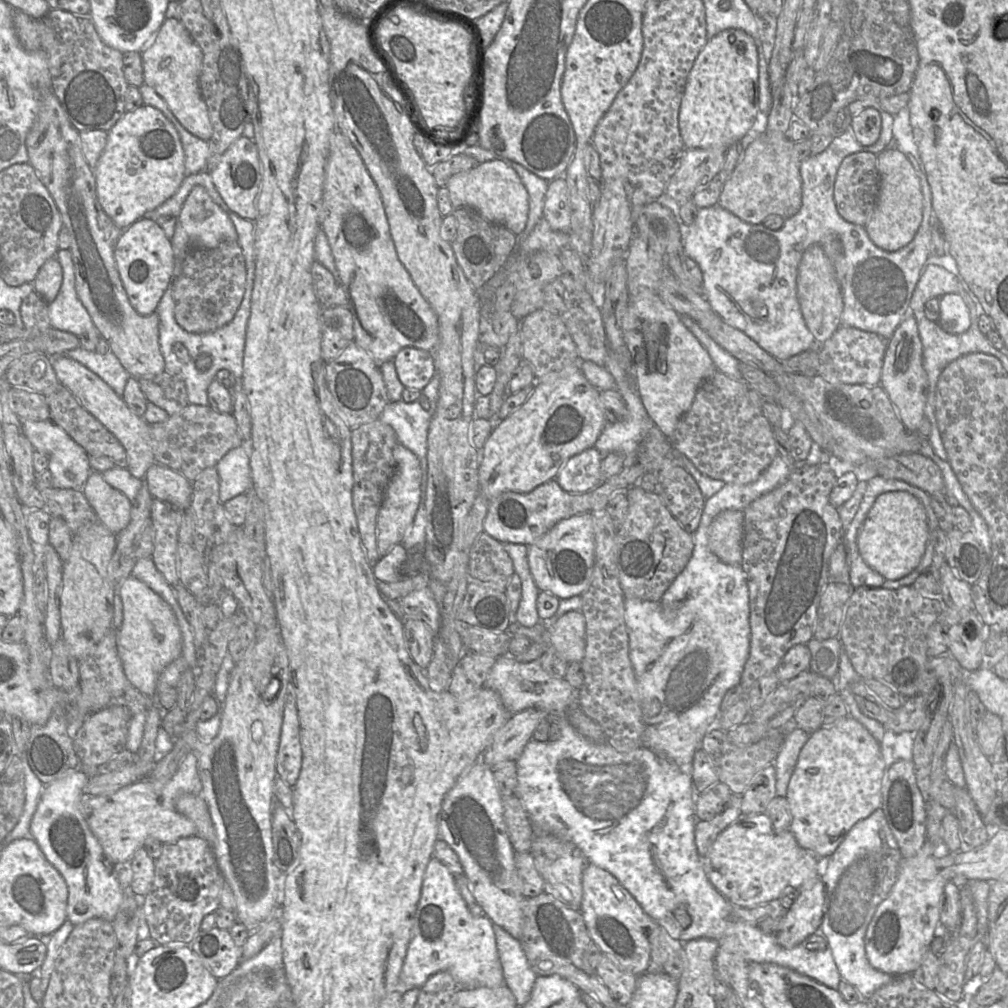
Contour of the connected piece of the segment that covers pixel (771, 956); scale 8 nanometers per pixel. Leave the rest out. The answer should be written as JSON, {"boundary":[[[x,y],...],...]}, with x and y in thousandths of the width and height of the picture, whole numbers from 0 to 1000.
{"boundary":[[[813,924],[807,926],[791,938],[781,942],[767,941],[754,934],[750,936],[732,934],[732,936],[735,939],[735,945],[738,946],[743,956],[745,954],[766,955],[781,959],[825,981],[830,981],[835,972],[821,934]]]}

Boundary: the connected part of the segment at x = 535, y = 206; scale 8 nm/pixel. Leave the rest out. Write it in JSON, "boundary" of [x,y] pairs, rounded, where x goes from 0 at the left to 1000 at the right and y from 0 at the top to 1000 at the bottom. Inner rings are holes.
{"boundary":[[[505,160],[503,162],[511,169],[524,191],[525,210],[523,221],[519,230],[513,233],[515,238],[518,238],[525,234],[532,222],[539,216],[540,198],[546,180],[534,176],[512,161]]]}

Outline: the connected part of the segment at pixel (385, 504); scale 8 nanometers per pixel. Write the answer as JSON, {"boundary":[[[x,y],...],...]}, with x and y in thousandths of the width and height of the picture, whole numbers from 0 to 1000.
{"boundary":[[[395,440],[390,445],[393,464],[382,486],[374,512],[374,541],[377,553],[398,540],[402,528],[408,522],[418,494],[419,466],[415,453],[404,443]]]}

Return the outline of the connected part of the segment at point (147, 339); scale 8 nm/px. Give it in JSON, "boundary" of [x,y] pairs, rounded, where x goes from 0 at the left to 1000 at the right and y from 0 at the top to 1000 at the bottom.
{"boundary":[[[53,89],[49,93],[42,93],[42,99],[41,99],[40,105],[38,107],[38,111],[36,114],[35,120],[26,135],[25,143],[26,143],[28,156],[29,156],[28,161],[35,168],[35,170],[38,173],[39,178],[44,183],[44,185],[47,187],[50,193],[52,194],[52,196],[59,208],[59,211],[61,213],[63,225],[65,226],[69,232],[70,242],[69,242],[68,247],[70,249],[72,265],[73,265],[74,288],[75,288],[75,291],[76,291],[76,294],[77,294],[79,300],[86,308],[87,312],[89,313],[89,314],[92,318],[92,321],[96,325],[99,333],[107,339],[109,348],[117,355],[117,357],[119,358],[121,363],[130,372],[130,374],[139,376],[143,373],[154,373],[154,372],[159,371],[160,369],[163,368],[164,359],[163,359],[163,355],[161,353],[161,350],[160,350],[159,344],[158,344],[158,313],[154,310],[147,313],[141,313],[134,309],[134,307],[131,305],[131,303],[128,300],[128,297],[126,295],[126,292],[125,292],[122,282],[120,280],[120,277],[119,277],[116,265],[115,265],[115,261],[114,261],[114,256],[113,256],[114,243],[115,243],[116,238],[119,235],[122,227],[115,224],[114,221],[110,218],[110,216],[100,206],[100,204],[97,200],[97,197],[96,197],[96,193],[95,193],[95,181],[94,181],[93,170],[87,164],[87,162],[85,161],[85,159],[82,155],[78,131],[69,122],[63,106],[61,105],[59,99],[57,98]]]}

